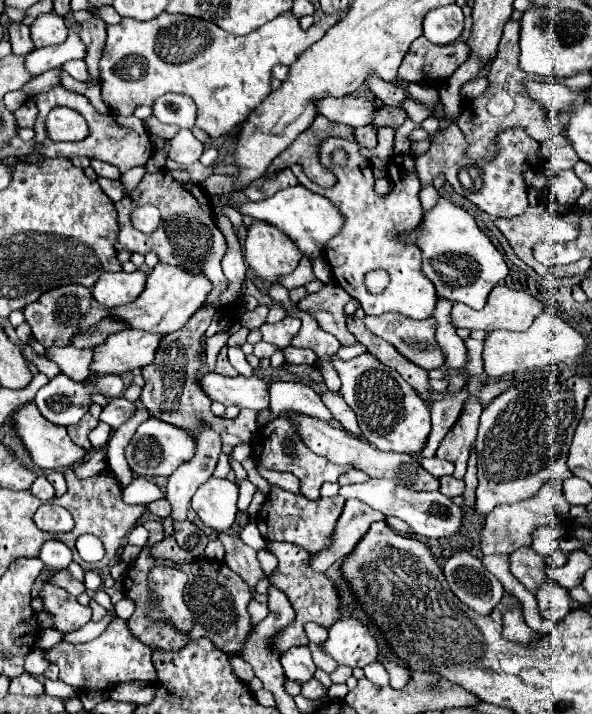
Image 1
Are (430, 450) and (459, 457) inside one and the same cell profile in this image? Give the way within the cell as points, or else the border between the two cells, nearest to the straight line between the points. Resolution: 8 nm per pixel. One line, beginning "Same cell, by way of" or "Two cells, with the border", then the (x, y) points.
Two cells, with the border (436, 455), (438, 446), (454, 427), (454, 424), (457, 424), (472, 394)

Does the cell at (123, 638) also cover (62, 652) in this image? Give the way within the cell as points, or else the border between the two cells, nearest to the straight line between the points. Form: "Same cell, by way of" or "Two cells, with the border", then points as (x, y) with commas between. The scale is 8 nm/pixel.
Same cell, by way of (111, 639)

